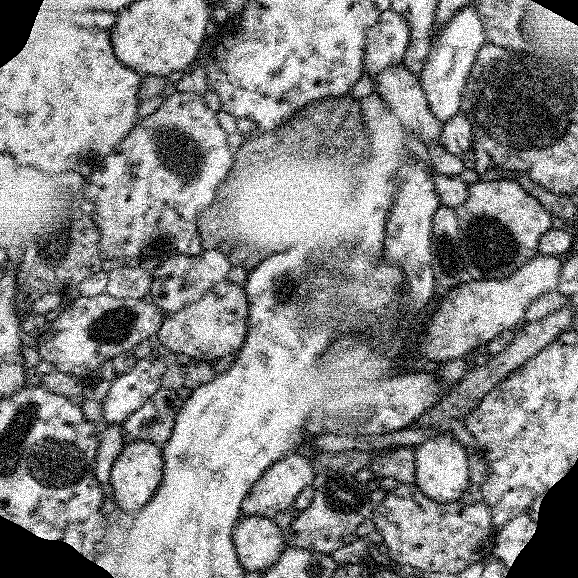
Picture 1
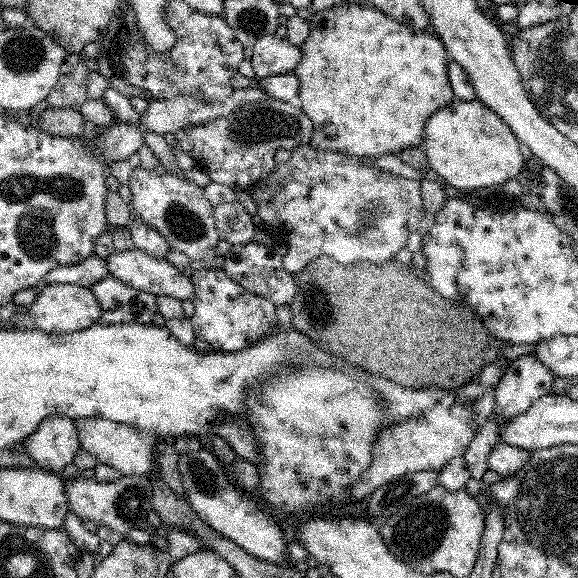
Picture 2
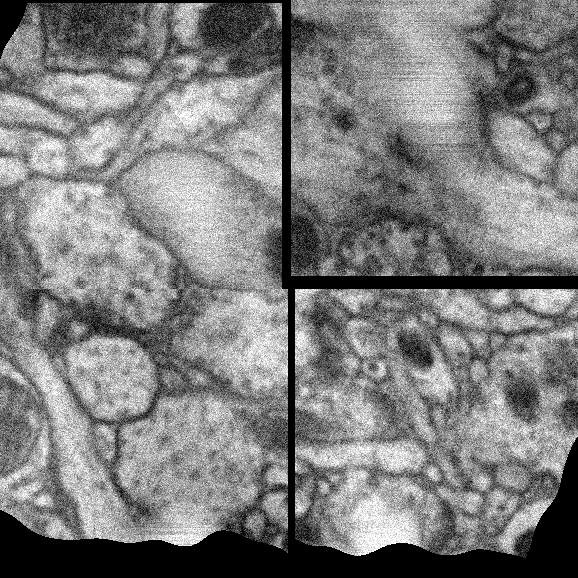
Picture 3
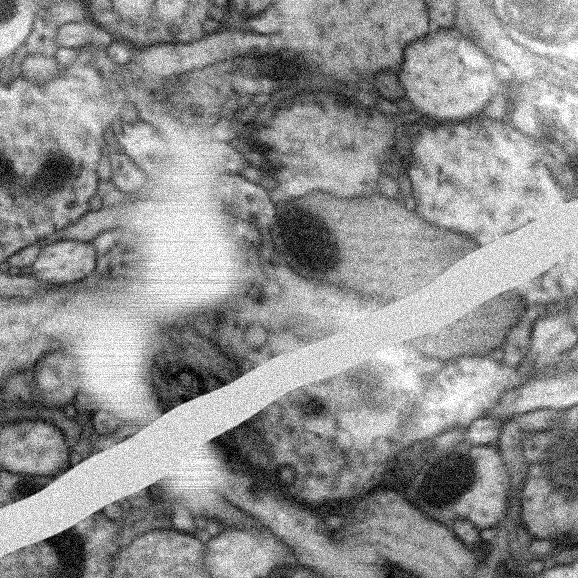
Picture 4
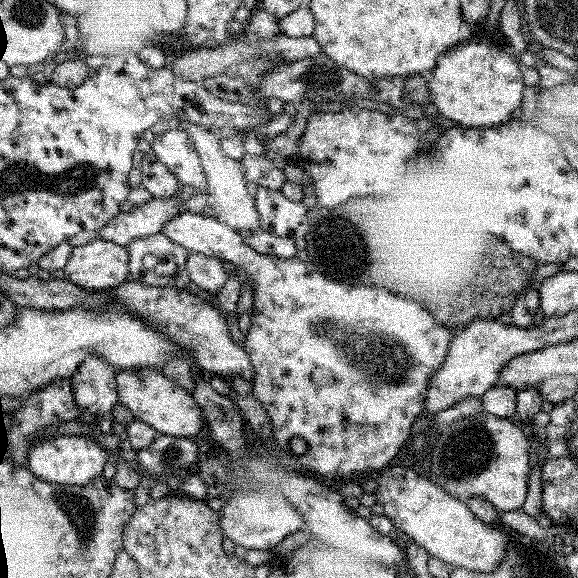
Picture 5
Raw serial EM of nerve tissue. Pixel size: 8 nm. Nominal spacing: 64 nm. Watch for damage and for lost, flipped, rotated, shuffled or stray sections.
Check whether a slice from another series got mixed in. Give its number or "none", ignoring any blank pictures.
none

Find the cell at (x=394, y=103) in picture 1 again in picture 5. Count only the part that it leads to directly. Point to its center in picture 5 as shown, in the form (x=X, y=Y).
(x=564, y=292)

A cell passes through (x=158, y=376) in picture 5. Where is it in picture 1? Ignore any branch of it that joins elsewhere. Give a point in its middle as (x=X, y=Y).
(x=275, y=491)

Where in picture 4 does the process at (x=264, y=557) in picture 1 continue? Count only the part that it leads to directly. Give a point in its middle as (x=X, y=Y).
(x=57, y=378)

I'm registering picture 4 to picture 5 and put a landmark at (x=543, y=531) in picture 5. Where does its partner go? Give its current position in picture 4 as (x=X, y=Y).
(x=522, y=546)

